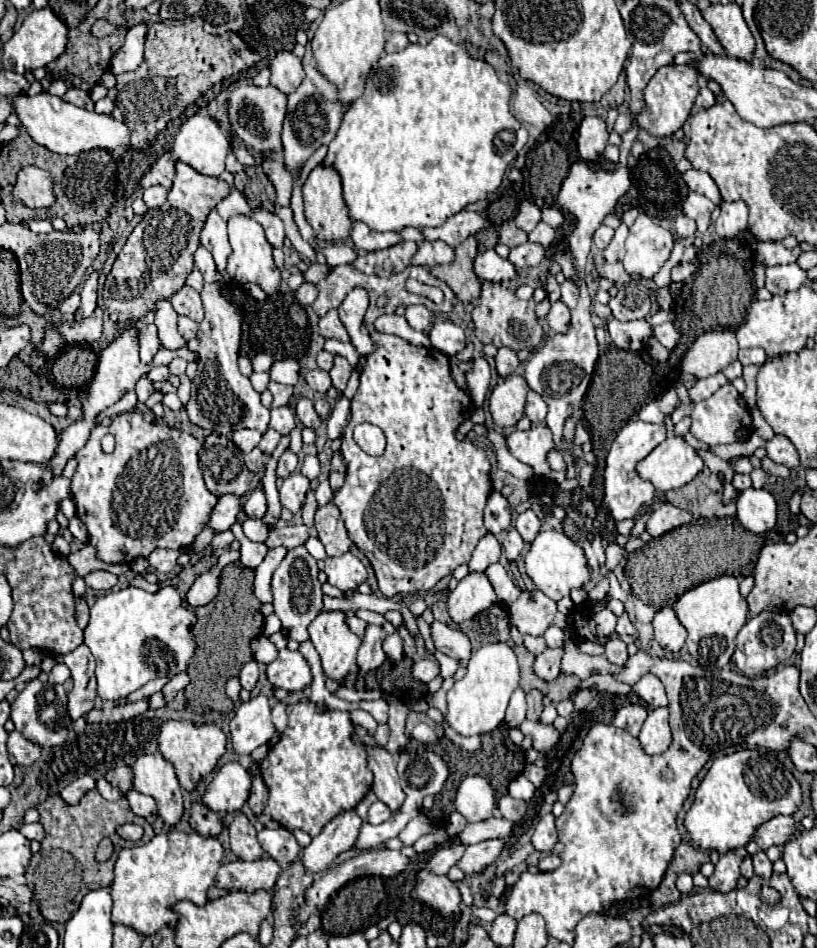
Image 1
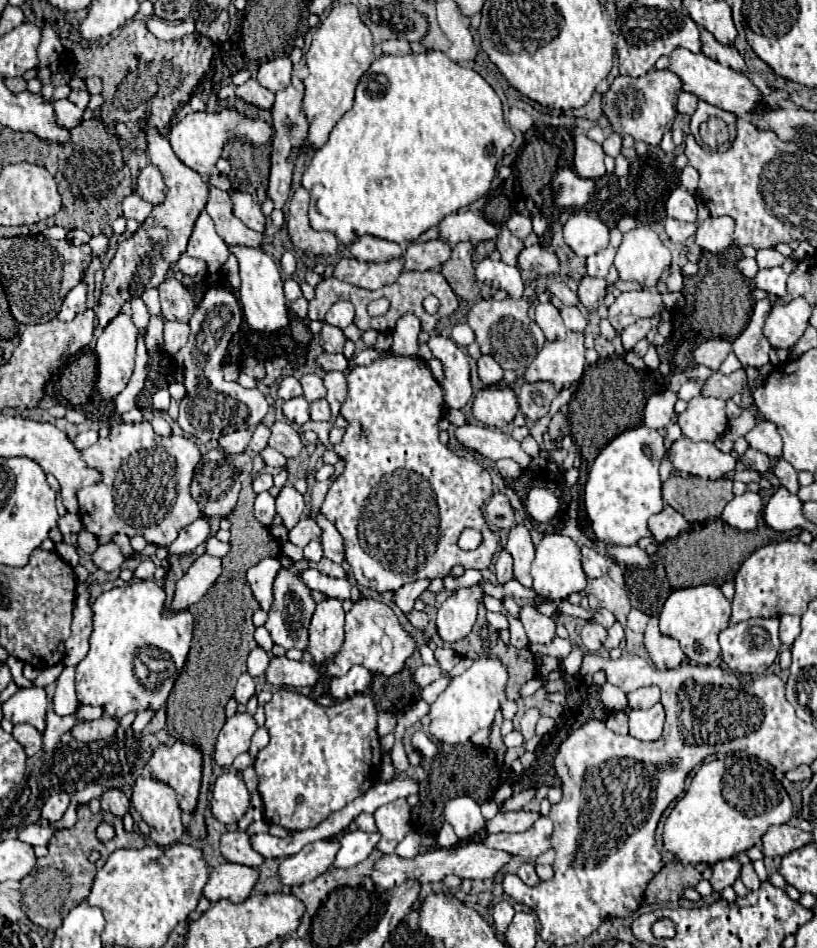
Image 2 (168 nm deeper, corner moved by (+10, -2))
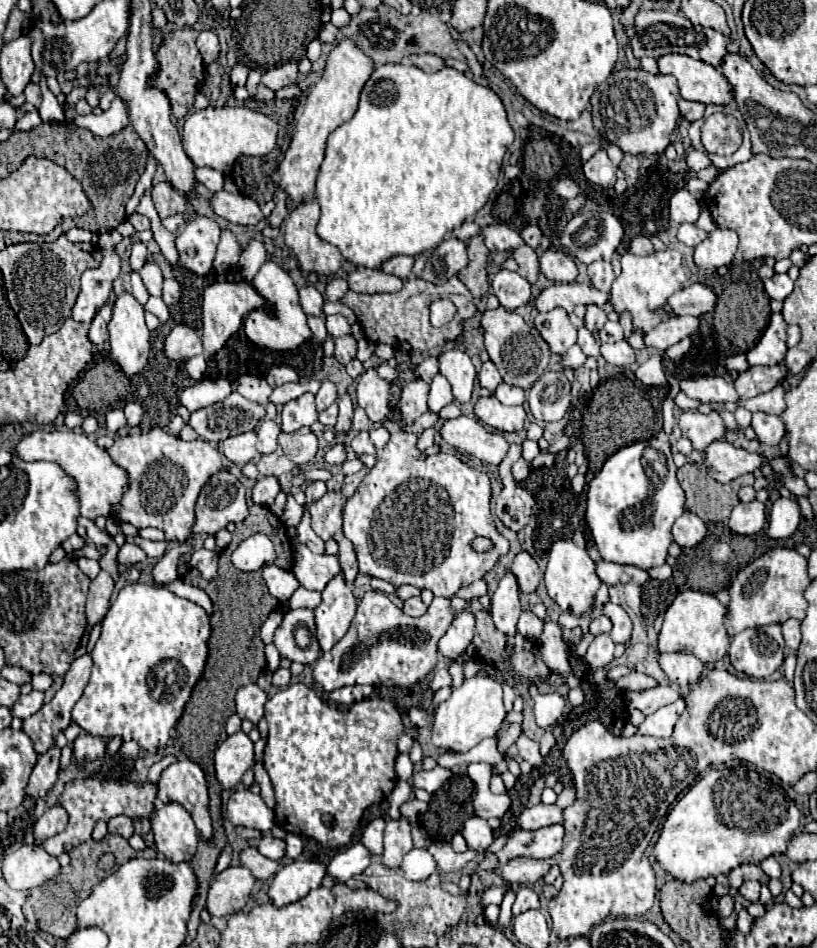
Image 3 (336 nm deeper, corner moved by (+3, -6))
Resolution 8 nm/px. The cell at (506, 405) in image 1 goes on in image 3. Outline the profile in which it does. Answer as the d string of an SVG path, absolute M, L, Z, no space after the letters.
M480 397L476 407L476 417L498 431L522 431L526 421L524 407L502 405L496 397Z

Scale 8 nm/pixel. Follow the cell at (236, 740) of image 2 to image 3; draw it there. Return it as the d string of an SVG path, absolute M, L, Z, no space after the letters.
M238 731L230 735L214 755L216 777L224 789L232 789L244 775L246 769L254 765L254 741L248 733Z

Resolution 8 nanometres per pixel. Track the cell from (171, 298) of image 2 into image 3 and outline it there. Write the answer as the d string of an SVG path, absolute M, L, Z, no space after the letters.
M172 277L172 279L164 279L164 293L162 293L162 299L168 307L172 307L174 303L178 303L182 297L182 289L180 289L180 283Z

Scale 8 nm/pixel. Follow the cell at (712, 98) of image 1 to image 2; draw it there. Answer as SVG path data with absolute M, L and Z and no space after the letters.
M681 91L681 93L679 93L679 101L677 101L677 111L679 111L679 113L693 115L695 109L697 109L697 101L699 101L699 99L697 99L695 95Z

